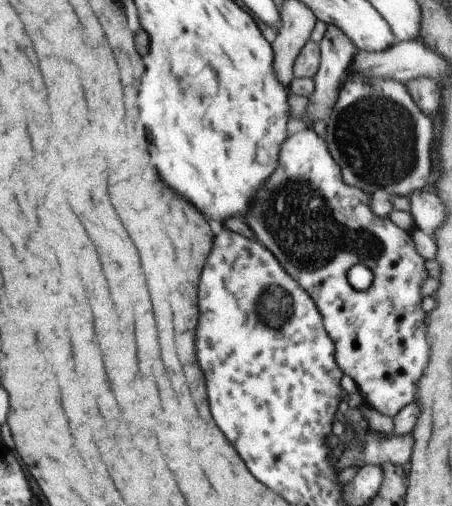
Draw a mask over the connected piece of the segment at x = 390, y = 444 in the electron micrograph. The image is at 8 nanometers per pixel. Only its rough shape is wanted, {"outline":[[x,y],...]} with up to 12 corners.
{"outline":[[367,422],[363,463],[407,466],[413,436],[375,432]]}

